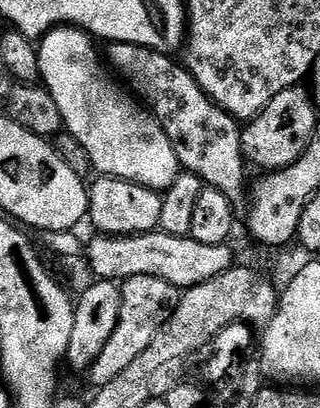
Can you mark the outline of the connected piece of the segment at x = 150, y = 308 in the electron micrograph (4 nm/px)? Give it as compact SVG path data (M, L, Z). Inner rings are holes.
M133 276L121 281L122 305L120 306L119 324L112 338L104 346L100 356L96 358L88 371L88 377L95 389L108 386L112 378L117 378L145 348L152 343L152 338L160 334L160 326L168 322L168 318L176 310L180 289L164 282L159 276Z

